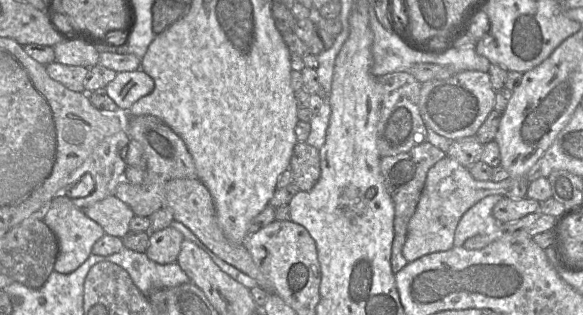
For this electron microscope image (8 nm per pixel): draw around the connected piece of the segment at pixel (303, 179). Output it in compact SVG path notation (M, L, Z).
M297 141L289 163L292 182L298 190L312 189L320 177L319 150L312 145Z

